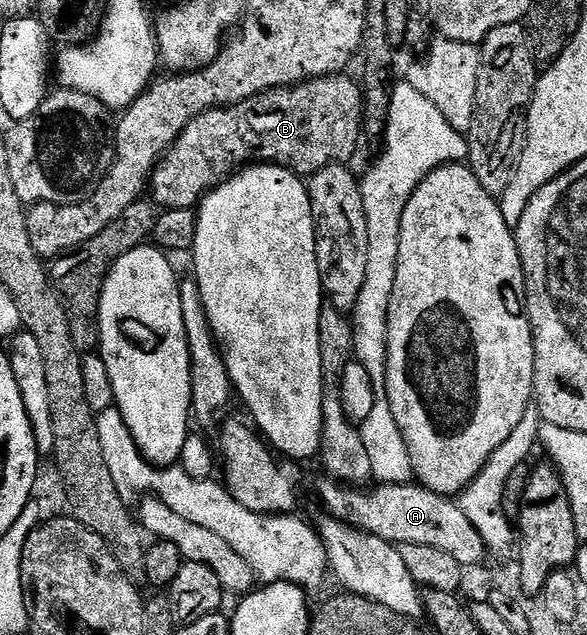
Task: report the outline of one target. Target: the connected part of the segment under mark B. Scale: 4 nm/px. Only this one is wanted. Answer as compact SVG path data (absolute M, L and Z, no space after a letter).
M343 73L332 74L328 78L315 78L309 82L300 82L297 86L285 86L283 90L267 90L264 94L254 96L250 100L242 100L233 106L217 106L213 109L199 114L190 120L190 124L186 124L186 128L182 128L182 132L178 136L178 140L174 140L174 144L168 149L167 154L161 158L156 166L156 170L152 173L150 183L150 198L155 202L157 207L173 210L174 208L190 208L196 210L200 203L204 201L204 195L210 190L218 189L223 182L228 181L233 174L237 173L238 168L247 167L249 164L271 164L281 166L287 170L291 170L294 174L301 176L311 176L316 174L322 168L333 164L344 164L356 154L356 149L362 143L362 131L364 129L364 92L359 81L356 82L352 78L344 78Z

